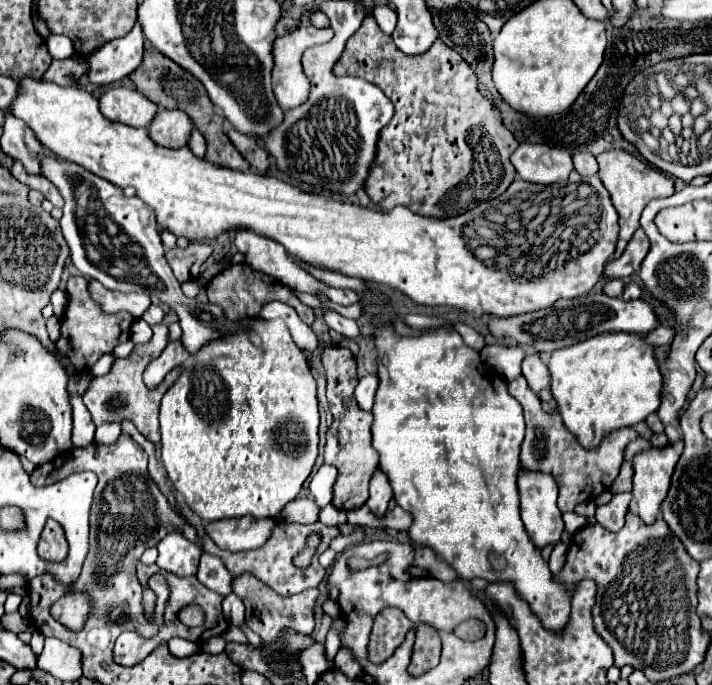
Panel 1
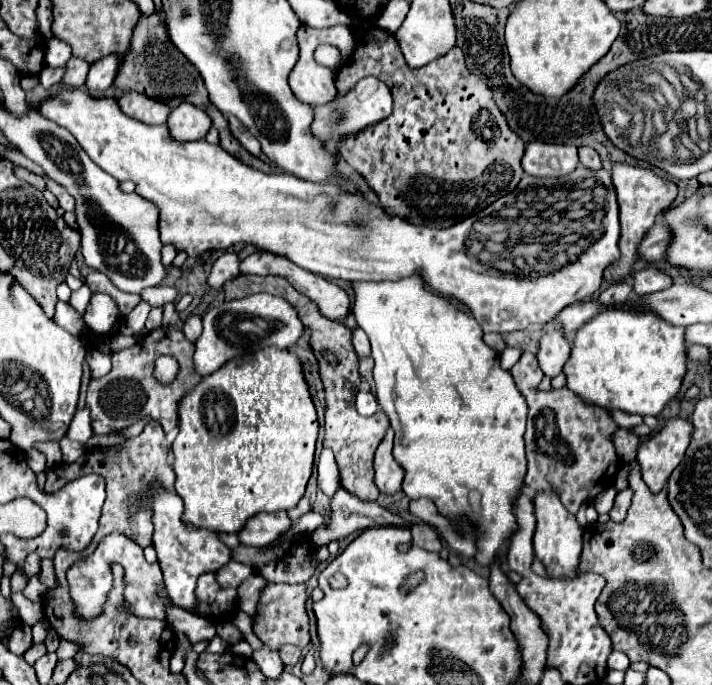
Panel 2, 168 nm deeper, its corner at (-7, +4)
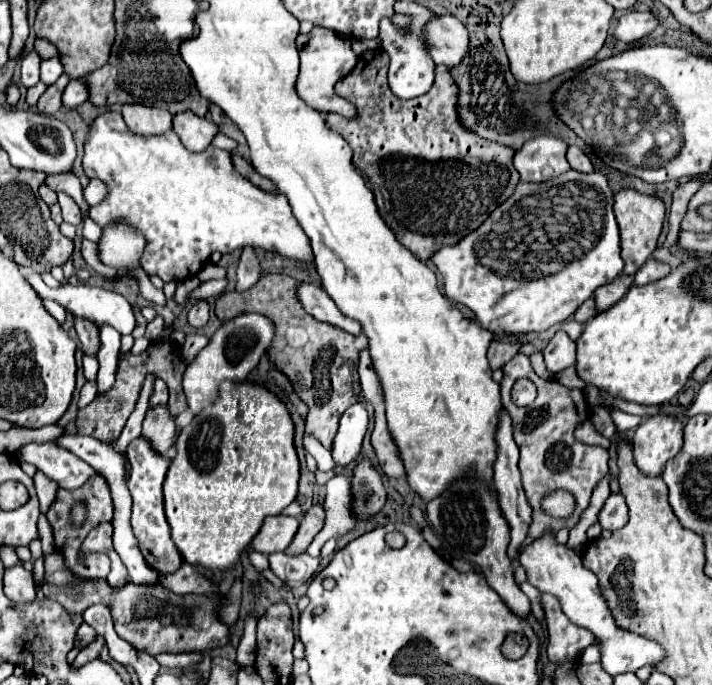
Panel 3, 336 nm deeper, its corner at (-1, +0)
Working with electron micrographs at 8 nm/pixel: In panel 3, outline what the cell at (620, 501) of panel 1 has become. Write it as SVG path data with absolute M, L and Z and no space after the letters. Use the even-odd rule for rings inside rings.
M622 493L610 495L604 501L604 507L600 509L598 517L600 517L602 529L606 529L606 531L622 529L628 523L628 507L626 507L626 501L624 501Z

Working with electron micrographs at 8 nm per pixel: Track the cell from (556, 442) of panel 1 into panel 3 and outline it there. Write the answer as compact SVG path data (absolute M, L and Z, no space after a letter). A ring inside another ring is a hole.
M524 353L514 355L514 359L510 359L510 363L506 363L506 367L502 371L504 371L504 379L500 383L502 405L512 415L514 441L520 449L518 467L520 467L526 499L532 507L532 523L528 527L528 537L538 539L546 531L556 533L562 527L572 529L578 523L584 509L590 505L590 497L592 497L594 487L608 473L608 451L604 447L584 445L584 443L574 439L576 425L580 425L584 419L588 419L588 403L584 399L584 393L578 391L578 389L568 389L554 379L550 379L550 381L540 379L534 373L530 359ZM520 377L530 379L538 387L538 397L528 407L518 407L510 399L512 383ZM552 489L568 489L576 497L576 511L570 519L552 519L540 509L540 499L544 497L544 493L548 493Z

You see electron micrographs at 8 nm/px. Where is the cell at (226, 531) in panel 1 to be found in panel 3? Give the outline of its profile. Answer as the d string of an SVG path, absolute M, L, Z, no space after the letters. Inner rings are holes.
M268 516L262 525L262 531L258 531L258 535L254 537L252 545L256 551L260 551L264 555L284 551L292 543L292 539L298 531L298 525L300 525L300 521L296 517Z

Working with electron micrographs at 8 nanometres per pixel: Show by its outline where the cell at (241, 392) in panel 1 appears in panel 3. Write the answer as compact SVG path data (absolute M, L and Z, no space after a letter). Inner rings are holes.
M222 383L222 395L220 395L218 403L214 403L214 407L206 407L206 411L202 411L202 415L196 415L192 419L192 423L180 431L178 443L176 443L176 457L172 459L170 469L166 473L164 511L166 511L166 519L170 523L170 533L172 533L172 541L174 541L176 549L180 551L184 561L194 567L204 567L210 571L230 571L232 567L236 567L236 563L240 561L240 555L250 545L254 535L260 531L262 519L266 515L282 513L282 509L288 507L296 499L298 479L300 479L300 461L298 461L296 447L294 447L294 423L292 423L292 417L290 417L286 405L266 387L260 387L254 383L242 383L242 385L240 383Z

